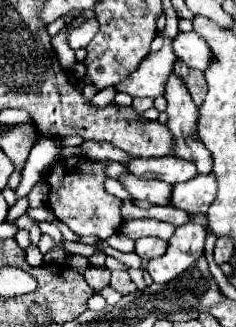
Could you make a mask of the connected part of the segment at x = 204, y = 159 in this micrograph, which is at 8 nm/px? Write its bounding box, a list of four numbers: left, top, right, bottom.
[165,73,213,173]

